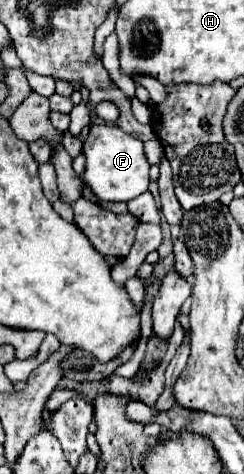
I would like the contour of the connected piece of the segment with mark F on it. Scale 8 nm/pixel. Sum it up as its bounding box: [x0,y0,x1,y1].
[83,125,149,201]

